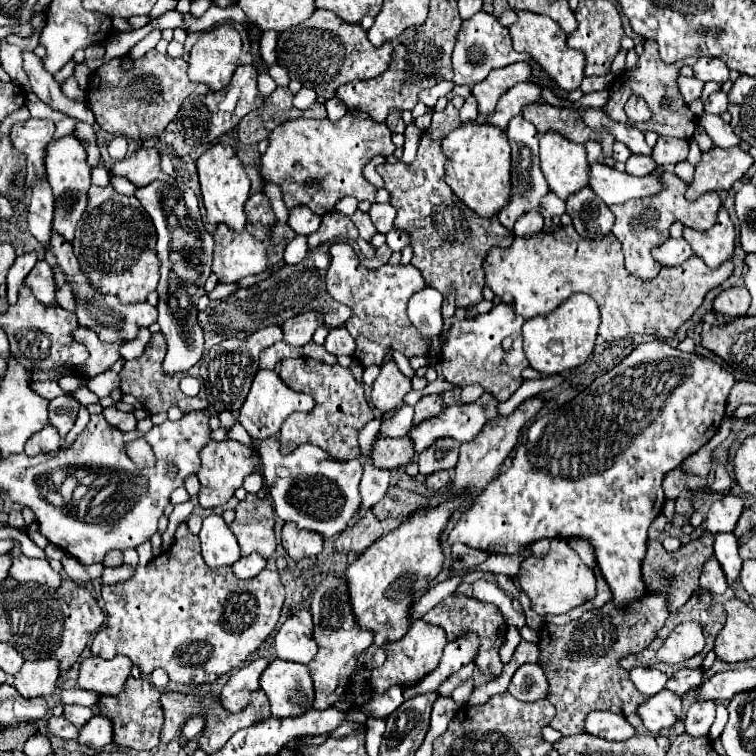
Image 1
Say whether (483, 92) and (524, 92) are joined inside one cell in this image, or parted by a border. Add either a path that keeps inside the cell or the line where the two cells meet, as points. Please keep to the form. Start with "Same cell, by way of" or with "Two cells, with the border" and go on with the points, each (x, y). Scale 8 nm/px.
Two cells, with the border (486, 118), (495, 112), (499, 99), (511, 87), (529, 81)

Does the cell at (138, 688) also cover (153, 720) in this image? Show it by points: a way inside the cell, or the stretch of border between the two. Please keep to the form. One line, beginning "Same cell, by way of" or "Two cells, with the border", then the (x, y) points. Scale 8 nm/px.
Same cell, by way of (142, 722)

